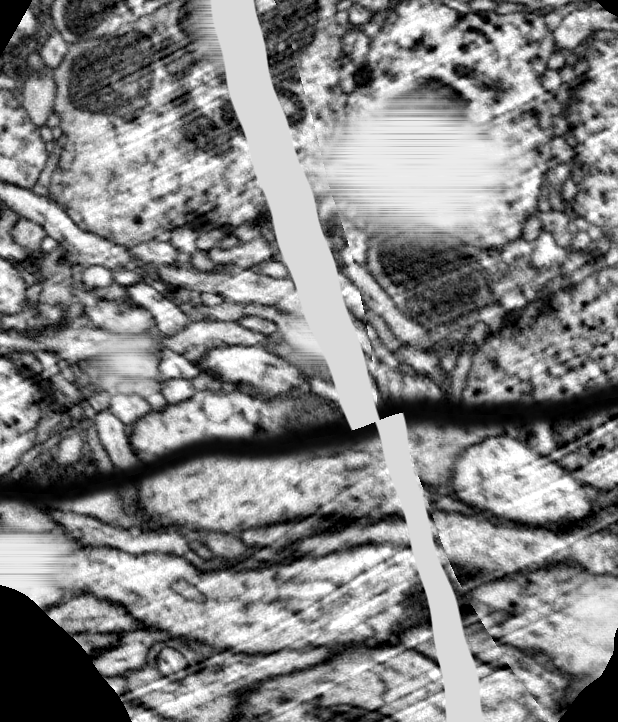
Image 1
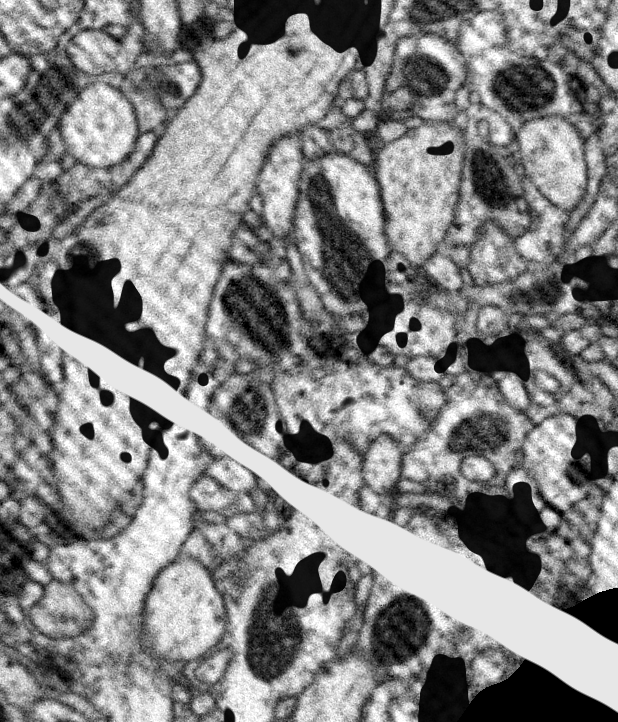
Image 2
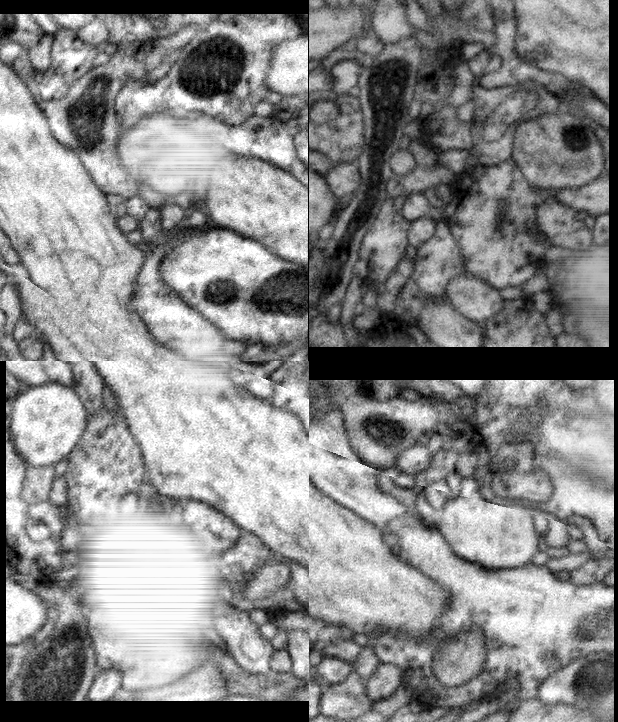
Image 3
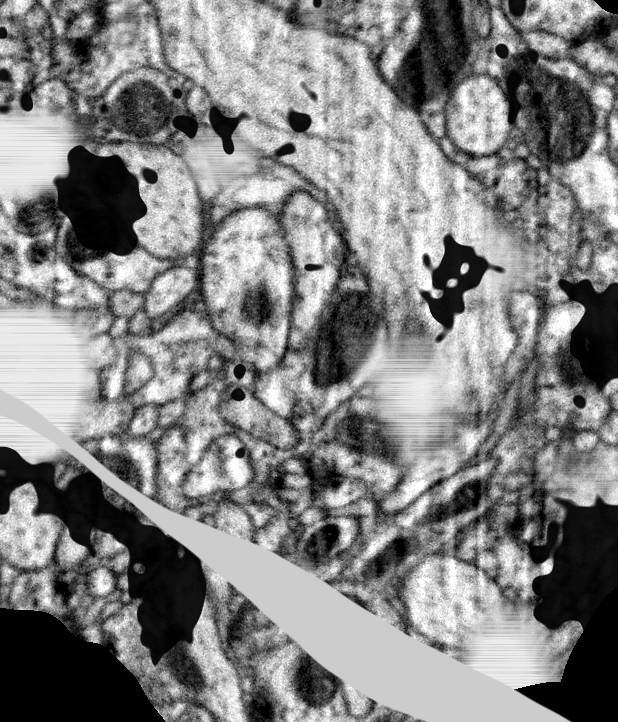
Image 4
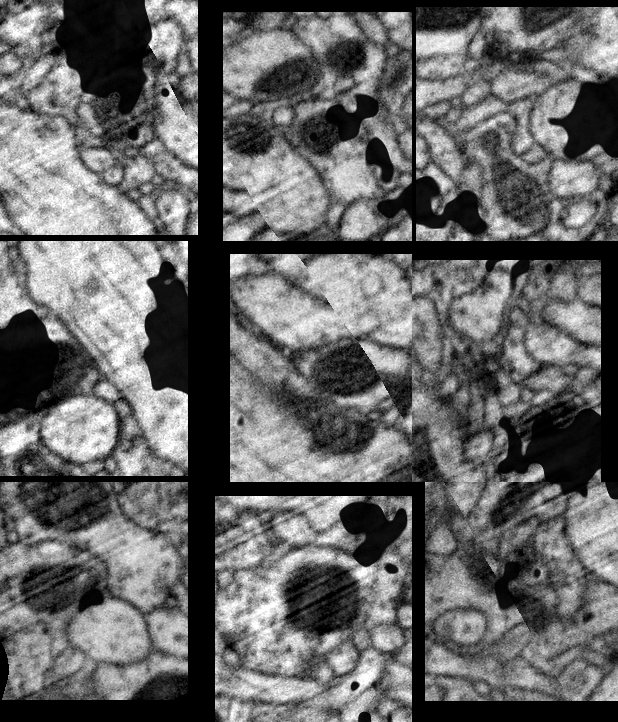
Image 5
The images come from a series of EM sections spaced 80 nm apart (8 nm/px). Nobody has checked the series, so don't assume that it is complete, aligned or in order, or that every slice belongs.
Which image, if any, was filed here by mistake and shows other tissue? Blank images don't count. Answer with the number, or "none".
1

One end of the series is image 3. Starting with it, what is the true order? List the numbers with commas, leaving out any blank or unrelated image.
3, 2, 4, 5

